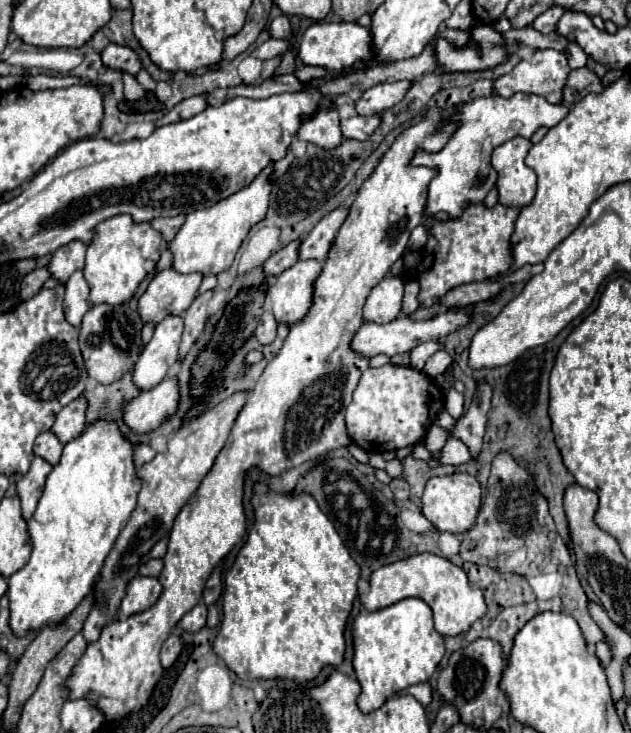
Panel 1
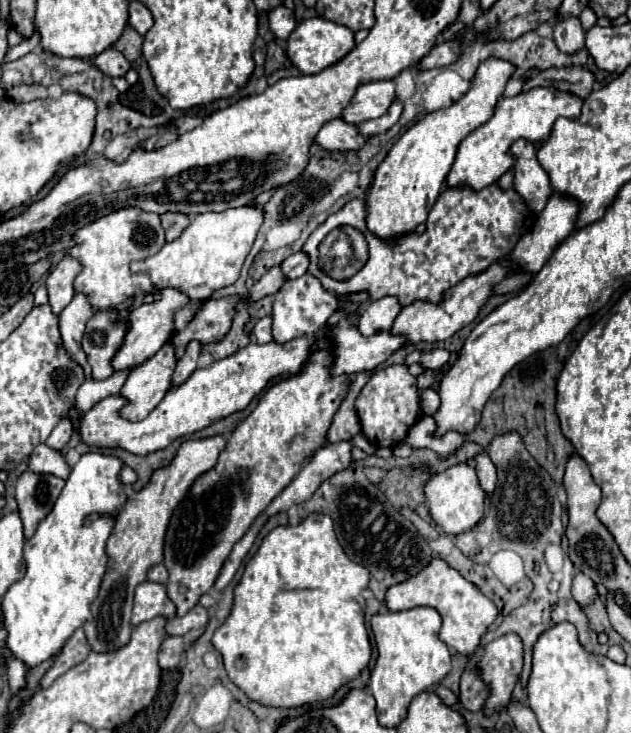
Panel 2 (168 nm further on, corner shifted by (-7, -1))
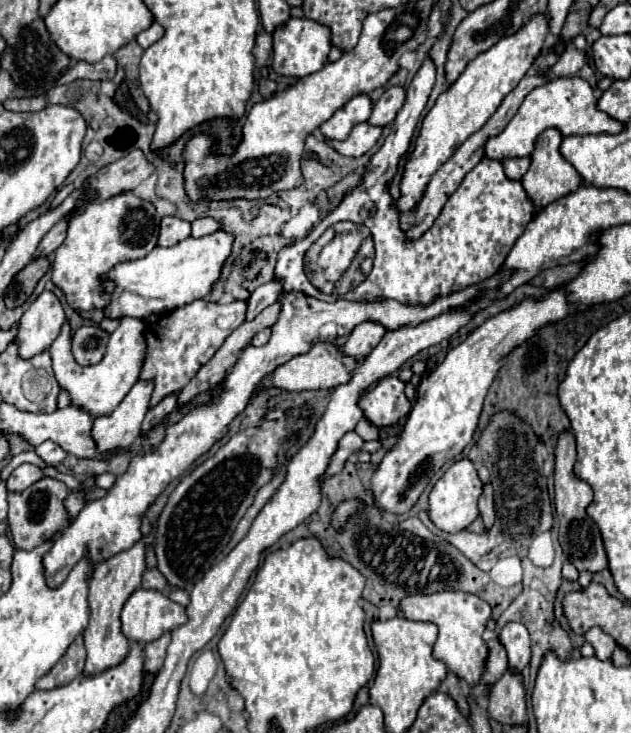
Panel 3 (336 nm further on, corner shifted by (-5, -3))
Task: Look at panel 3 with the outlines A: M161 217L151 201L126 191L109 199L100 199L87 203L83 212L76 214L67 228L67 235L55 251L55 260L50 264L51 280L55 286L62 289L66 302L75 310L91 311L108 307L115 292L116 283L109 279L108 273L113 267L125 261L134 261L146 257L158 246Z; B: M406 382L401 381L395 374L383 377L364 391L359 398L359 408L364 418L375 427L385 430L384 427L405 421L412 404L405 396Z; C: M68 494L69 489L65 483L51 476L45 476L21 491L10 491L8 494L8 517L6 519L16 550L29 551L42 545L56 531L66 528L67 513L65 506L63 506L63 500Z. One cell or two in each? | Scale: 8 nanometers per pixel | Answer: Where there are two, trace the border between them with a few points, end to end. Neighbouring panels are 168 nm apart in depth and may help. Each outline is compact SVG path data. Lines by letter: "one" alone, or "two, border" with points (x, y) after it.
A: one
B: one
C: one

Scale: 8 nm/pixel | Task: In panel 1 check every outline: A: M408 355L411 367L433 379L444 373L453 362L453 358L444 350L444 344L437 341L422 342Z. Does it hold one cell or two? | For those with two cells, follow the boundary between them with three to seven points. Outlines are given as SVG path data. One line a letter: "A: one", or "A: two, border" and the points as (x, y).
A: two, border (443, 350), (436, 351), (424, 363), (423, 370)

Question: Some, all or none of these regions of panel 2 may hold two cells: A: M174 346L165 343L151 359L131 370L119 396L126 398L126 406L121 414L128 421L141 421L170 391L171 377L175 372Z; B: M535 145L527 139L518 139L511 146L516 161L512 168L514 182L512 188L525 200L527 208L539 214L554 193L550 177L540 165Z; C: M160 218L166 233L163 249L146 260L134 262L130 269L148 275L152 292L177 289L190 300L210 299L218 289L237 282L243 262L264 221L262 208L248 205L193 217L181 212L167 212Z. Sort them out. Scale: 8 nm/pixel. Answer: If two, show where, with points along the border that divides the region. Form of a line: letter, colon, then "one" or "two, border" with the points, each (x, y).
A: one
B: one
C: two, border (192, 217), (190, 223), (179, 236), (166, 242)

